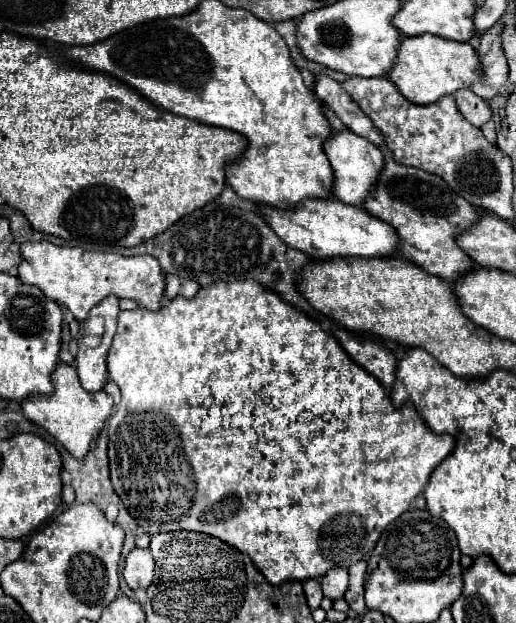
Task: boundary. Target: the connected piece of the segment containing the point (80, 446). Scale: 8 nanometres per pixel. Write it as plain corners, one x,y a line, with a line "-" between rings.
58,363
56,369
52,371
52,385
54,385
52,395
32,395
24,399
22,411
32,423
44,427
50,435
54,435
74,457
84,457
84,453
88,453
92,441
104,427
104,421
110,417
113,399
104,391
96,393
84,391
78,381
76,369
66,363

